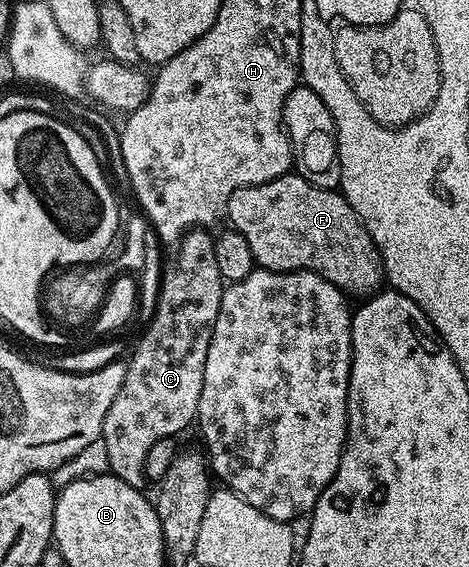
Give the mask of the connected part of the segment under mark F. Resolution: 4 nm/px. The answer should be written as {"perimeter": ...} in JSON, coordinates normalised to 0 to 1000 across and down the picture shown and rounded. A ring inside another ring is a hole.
{"perimeter":[[[631,302],[603,305],[593,316],[569,319],[557,326],[535,326],[533,330],[516,330],[507,337],[499,337],[499,344],[486,347],[482,383],[495,388],[488,390],[493,402],[507,406],[525,420],[525,429],[533,429],[533,443],[542,443],[542,457],[552,473],[593,478],[595,481],[625,481],[638,474],[650,474],[657,481],[676,481],[687,492],[695,492],[723,506],[727,517],[748,520],[753,526],[759,522],[759,527],[783,527],[791,524],[795,517],[804,515],[821,501],[819,467],[810,460],[810,444],[802,441],[802,432],[789,422],[780,400],[768,392],[763,379],[755,372],[755,365],[746,365],[746,358],[733,347],[731,340],[716,333],[680,333],[678,328],[665,326]]]}

